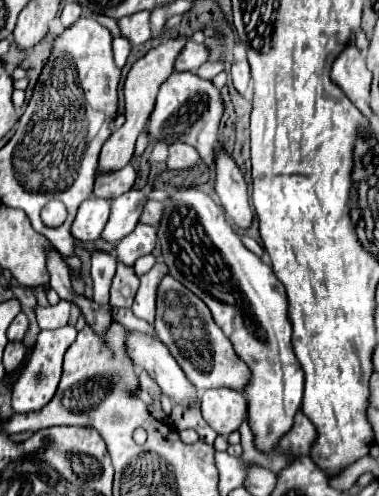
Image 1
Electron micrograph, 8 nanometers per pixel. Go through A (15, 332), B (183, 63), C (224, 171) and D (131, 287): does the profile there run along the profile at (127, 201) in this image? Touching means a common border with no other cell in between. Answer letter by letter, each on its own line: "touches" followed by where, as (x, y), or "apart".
A: apart
B: apart
C: apart
D: apart

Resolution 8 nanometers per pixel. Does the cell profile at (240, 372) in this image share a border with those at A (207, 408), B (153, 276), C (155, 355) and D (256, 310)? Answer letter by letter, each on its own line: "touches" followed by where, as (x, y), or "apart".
A: touches (222, 386)
B: touches (155, 298)
C: touches (178, 364)
D: touches (216, 324)

